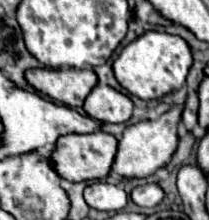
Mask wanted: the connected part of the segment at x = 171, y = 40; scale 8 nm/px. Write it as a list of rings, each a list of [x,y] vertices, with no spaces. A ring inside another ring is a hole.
[[[145,32],[131,44],[127,44],[117,60],[113,62],[113,72],[119,84],[133,96],[143,100],[161,98],[173,90],[179,90],[185,84],[187,72],[191,68],[191,48],[181,36],[165,32]]]

